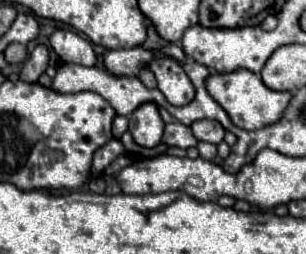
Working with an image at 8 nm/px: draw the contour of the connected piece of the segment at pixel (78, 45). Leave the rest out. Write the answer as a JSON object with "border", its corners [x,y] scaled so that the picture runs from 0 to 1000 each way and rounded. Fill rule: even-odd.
{"border":[[[183,118],[163,142],[163,181],[209,244],[268,252],[268,260],[314,252],[314,213],[301,173],[235,118]]]}

